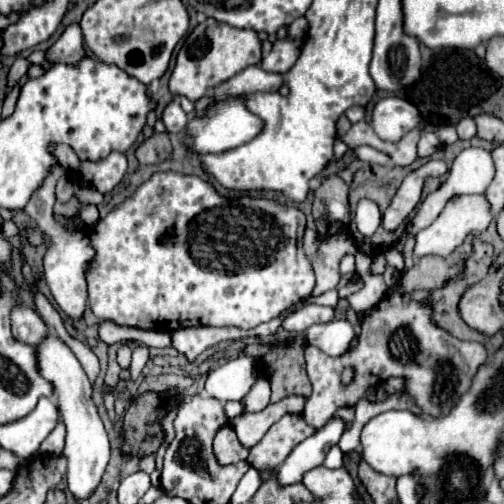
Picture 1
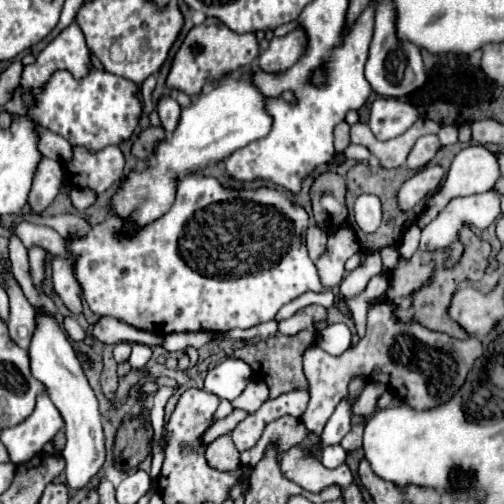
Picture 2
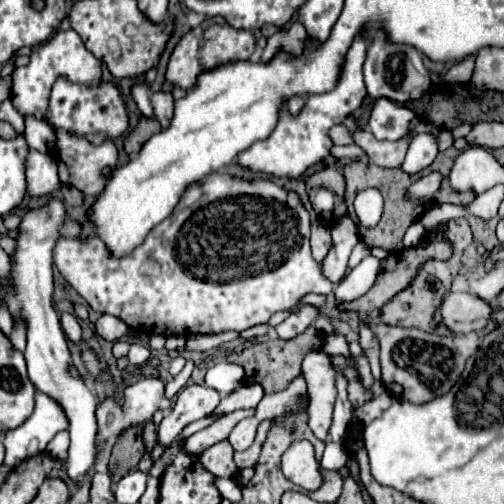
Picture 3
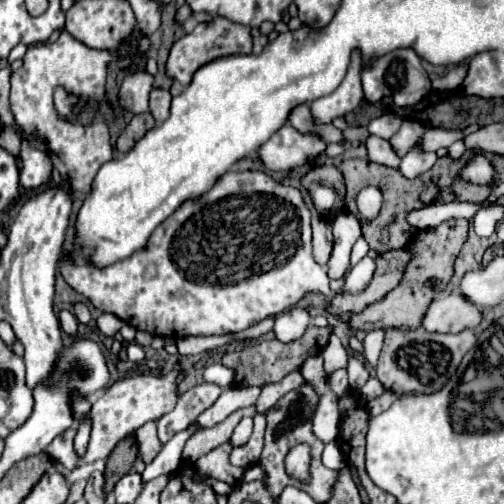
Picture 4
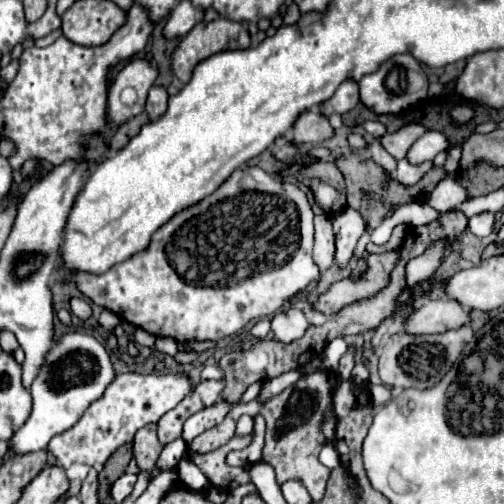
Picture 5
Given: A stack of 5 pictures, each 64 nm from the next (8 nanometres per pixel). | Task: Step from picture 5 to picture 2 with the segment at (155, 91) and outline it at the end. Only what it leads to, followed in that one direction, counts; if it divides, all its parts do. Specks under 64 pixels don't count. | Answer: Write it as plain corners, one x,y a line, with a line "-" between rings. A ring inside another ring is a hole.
162,96
158,100
156,110
158,110
158,116
160,116
162,128
166,130
166,134
172,134
176,124
178,124
178,118
180,118
180,104
172,96

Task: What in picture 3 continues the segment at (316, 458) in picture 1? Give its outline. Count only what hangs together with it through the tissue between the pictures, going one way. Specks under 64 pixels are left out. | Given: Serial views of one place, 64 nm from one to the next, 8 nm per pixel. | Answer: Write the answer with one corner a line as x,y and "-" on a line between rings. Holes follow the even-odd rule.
338,374
336,378
336,390
338,390
338,400
336,400
336,408
334,408
334,424
330,428
330,440
332,442
344,442
350,426
352,426
352,412
354,406
348,400
346,394
348,388
348,380
344,374

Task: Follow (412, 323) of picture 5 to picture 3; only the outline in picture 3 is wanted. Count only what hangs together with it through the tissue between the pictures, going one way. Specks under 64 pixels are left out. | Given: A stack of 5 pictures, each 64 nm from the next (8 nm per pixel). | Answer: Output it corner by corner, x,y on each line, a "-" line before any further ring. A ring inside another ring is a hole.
446,292
442,304
436,308
432,324
444,326
454,334
478,332
486,326
492,308
476,300
470,292

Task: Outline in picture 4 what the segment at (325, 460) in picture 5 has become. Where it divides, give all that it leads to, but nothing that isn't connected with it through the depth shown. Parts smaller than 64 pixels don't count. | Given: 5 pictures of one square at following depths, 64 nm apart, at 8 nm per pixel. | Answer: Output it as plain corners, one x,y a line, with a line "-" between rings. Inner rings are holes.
336,442
326,444
326,448
324,448
324,452
322,452
322,464
324,464
326,468
332,468
332,470
340,470
340,468
346,466
344,456
342,456
342,452
340,452
340,446
338,446

